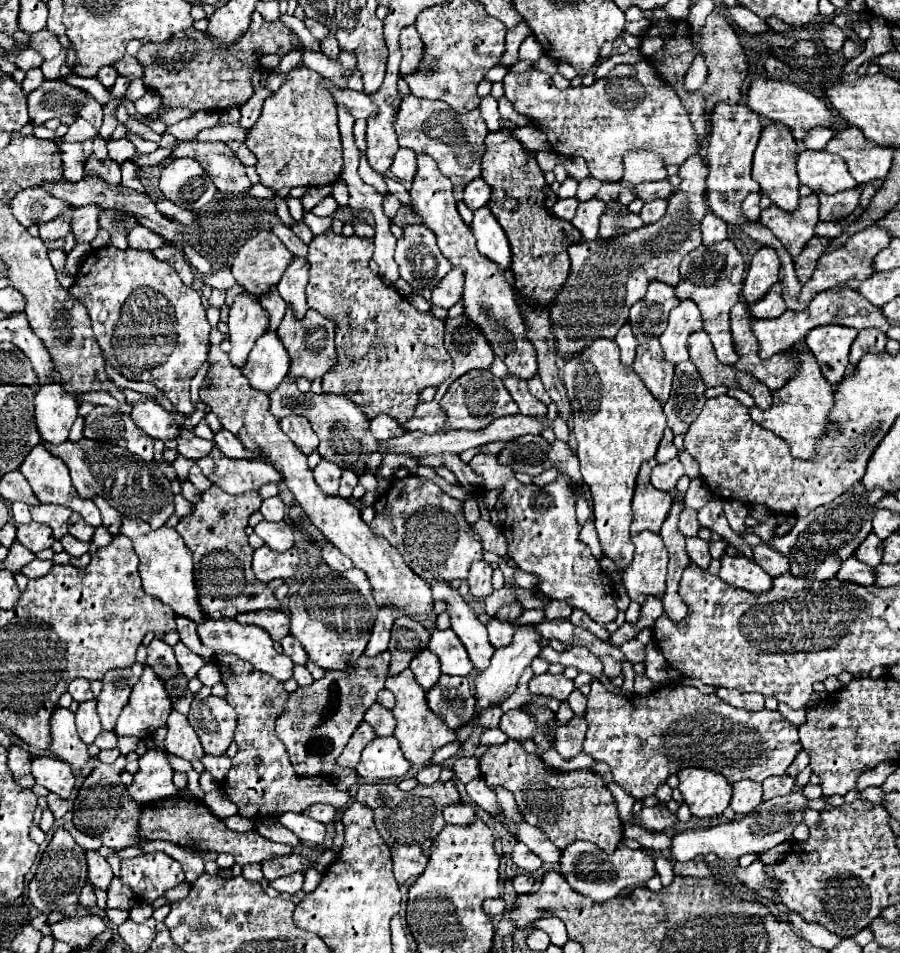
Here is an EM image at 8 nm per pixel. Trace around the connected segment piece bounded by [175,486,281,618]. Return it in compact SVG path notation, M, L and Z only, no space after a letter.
M211 486L197 502L195 514L183 518L175 528L183 536L185 546L195 556L195 584L199 592L199 604L211 618L235 618L241 612L257 610L281 610L281 602L271 588L259 584L251 572L253 548L247 542L247 520L261 506L259 492L247 492L231 496L221 488Z

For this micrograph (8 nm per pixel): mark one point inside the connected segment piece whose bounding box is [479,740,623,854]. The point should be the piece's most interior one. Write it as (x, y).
(573, 806)

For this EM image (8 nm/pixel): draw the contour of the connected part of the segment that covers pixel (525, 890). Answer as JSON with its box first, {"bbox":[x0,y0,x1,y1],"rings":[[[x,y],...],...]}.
{"bbox":[511,874,535,894],"rings":[[[517,874],[511,878],[511,884],[517,894],[529,894],[529,892],[533,892],[535,878],[531,874]]]}

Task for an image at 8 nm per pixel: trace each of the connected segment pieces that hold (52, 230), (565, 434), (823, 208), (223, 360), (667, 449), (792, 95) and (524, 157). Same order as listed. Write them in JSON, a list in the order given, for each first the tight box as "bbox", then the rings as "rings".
[{"bbox":[39,208,73,240],"rings":[[[69,208],[65,212],[65,216],[59,216],[59,220],[53,220],[53,222],[47,222],[43,226],[39,226],[39,238],[41,240],[59,240],[59,238],[65,238],[69,234],[69,222],[71,222],[71,212],[73,208]]]},{"bbox":[551,416,569,442],"rings":[[[557,416],[557,418],[555,418],[555,422],[551,424],[551,428],[555,430],[555,436],[557,436],[559,440],[567,442],[567,438],[569,438],[569,428],[567,428],[567,420],[565,420],[565,418]]]},{"bbox":[817,188,859,222],"rings":[[[851,188],[839,194],[817,194],[819,196],[819,220],[835,222],[849,216],[859,204],[859,188]]]},{"bbox":[199,346,433,616],"rings":[[[213,346],[209,350],[209,360],[211,368],[199,390],[199,396],[207,404],[209,412],[213,412],[221,420],[225,430],[239,436],[239,440],[243,440],[247,448],[259,452],[267,462],[275,464],[283,472],[285,486],[293,492],[295,500],[301,504],[311,522],[323,532],[323,536],[331,544],[339,548],[341,554],[349,556],[351,562],[367,574],[377,606],[393,606],[397,610],[405,610],[405,616],[429,614],[433,610],[433,596],[429,584],[411,572],[399,552],[395,552],[395,548],[391,548],[391,544],[387,544],[383,536],[377,536],[369,530],[369,526],[361,520],[361,512],[355,506],[351,506],[341,496],[323,496],[321,488],[313,480],[313,472],[307,468],[307,458],[299,452],[299,448],[295,448],[295,444],[291,444],[287,434],[281,432],[279,422],[269,412],[267,394],[251,388],[249,380],[241,374],[241,370],[231,368],[229,356],[221,352],[221,348]]]},{"bbox":[655,428,677,464],"rings":[[[667,428],[665,434],[663,434],[663,440],[661,440],[661,444],[659,444],[659,450],[657,450],[657,454],[655,454],[655,460],[657,460],[659,464],[665,464],[665,462],[669,462],[669,460],[673,460],[673,458],[677,458],[677,448],[673,446],[673,432]]]},{"bbox":[747,78,837,140],"rings":[[[773,78],[755,80],[747,92],[747,108],[751,108],[753,112],[757,112],[773,122],[781,122],[781,124],[789,126],[793,130],[795,140],[801,140],[805,136],[805,132],[815,126],[825,126],[825,128],[837,126],[837,118],[833,116],[833,112],[827,108],[827,104],[821,98],[801,90],[799,86],[791,84],[789,80],[773,80]]]},{"bbox":[481,130,583,308],"rings":[[[509,130],[487,134],[481,176],[491,186],[491,200],[487,206],[505,230],[513,250],[515,288],[519,288],[519,292],[523,292],[531,304],[547,308],[555,298],[555,292],[563,286],[563,280],[555,280],[555,262],[565,262],[567,248],[583,238],[571,222],[555,218],[551,212],[553,204],[557,202],[555,192],[549,188],[549,184],[545,184],[535,154],[527,152]]]}]

